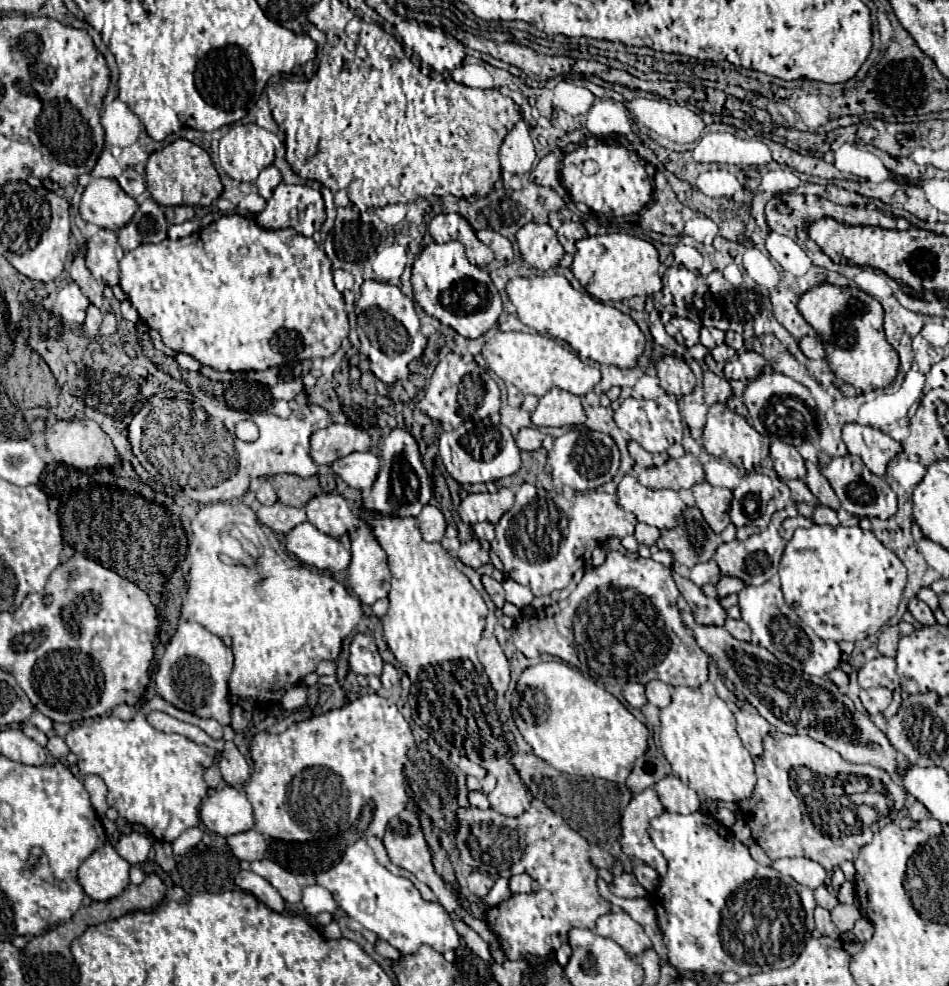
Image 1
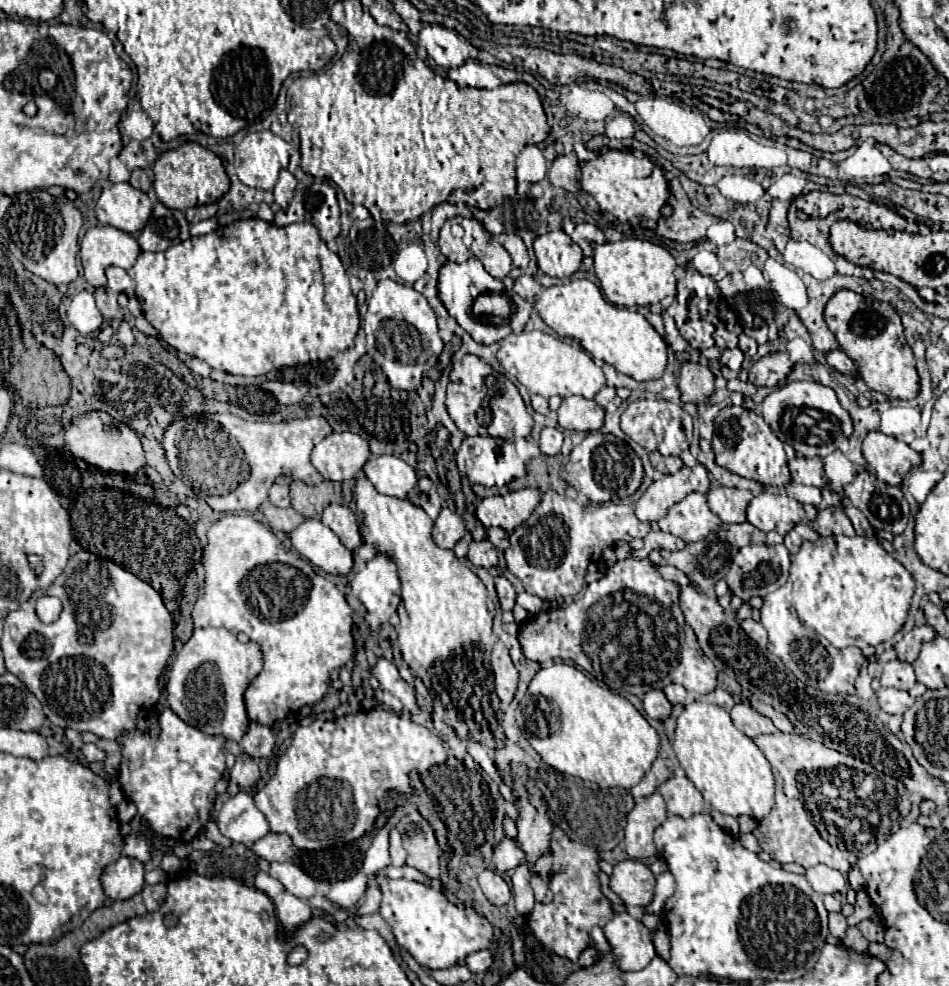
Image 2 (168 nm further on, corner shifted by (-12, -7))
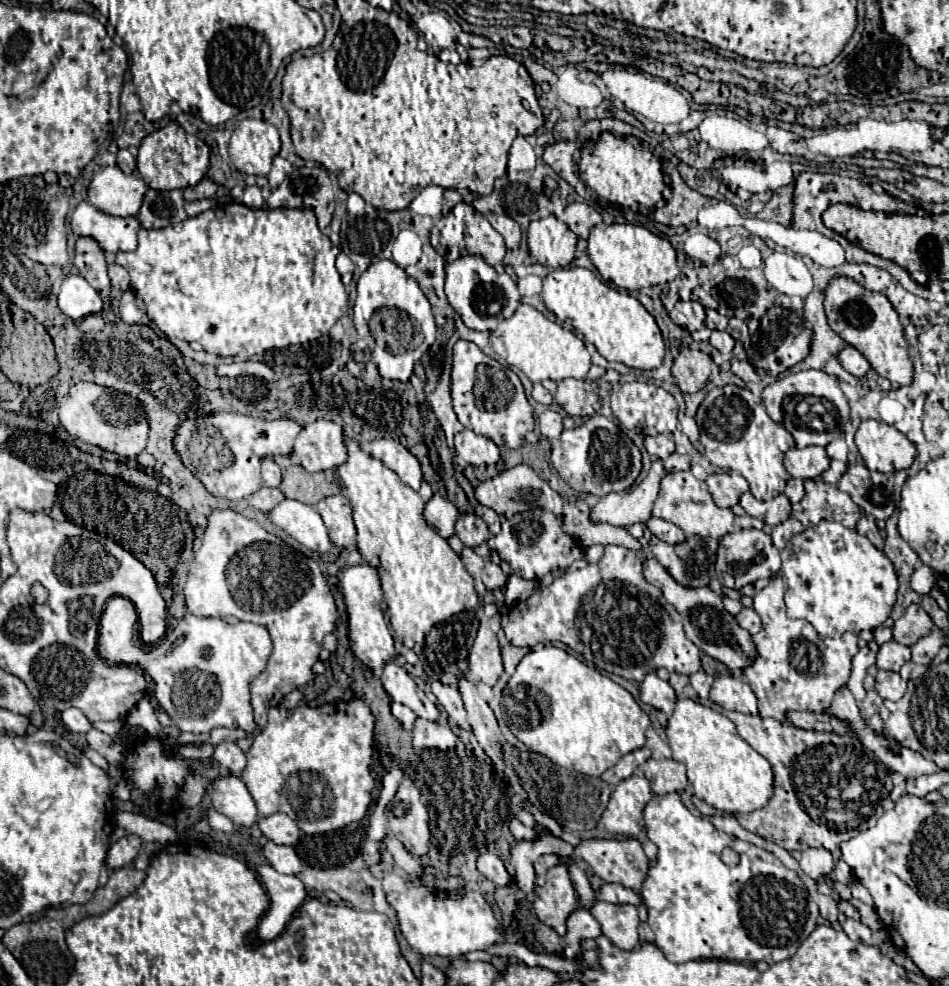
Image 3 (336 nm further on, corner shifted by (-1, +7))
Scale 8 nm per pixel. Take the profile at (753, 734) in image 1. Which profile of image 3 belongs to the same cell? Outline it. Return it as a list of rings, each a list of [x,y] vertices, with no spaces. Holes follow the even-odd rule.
[[[715,675],[715,677],[717,679],[711,685],[711,701],[713,703],[717,703],[729,711],[757,715],[757,697],[755,697],[755,693],[751,693],[751,687],[747,685],[747,681],[743,681],[743,677],[733,677],[733,675]]]

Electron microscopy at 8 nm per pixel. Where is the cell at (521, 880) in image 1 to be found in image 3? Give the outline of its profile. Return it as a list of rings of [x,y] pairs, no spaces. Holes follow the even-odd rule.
[[[554,854],[542,855],[534,862],[534,869],[536,873],[535,885],[543,886],[546,882],[547,871],[560,864],[560,858]]]

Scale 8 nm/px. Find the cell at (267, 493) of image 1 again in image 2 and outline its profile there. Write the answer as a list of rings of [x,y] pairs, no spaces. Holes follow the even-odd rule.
[[[274,483],[270,487],[270,501],[276,507],[290,507],[290,495],[288,495],[288,485],[282,483]]]

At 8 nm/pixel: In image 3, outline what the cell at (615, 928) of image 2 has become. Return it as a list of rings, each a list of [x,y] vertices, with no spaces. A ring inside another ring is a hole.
[[[599,901],[591,907],[591,913],[599,921],[603,935],[607,935],[617,947],[627,951],[637,947],[639,917],[635,905],[613,905],[613,903]]]

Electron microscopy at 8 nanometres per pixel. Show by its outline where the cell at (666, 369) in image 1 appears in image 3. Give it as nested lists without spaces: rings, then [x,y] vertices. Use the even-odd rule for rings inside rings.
[[[681,349],[671,371],[683,393],[697,393],[707,385],[711,367],[713,361],[707,353],[695,349]]]

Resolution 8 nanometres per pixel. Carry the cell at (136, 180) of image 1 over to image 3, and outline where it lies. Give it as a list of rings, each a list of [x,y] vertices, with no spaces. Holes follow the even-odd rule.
[[[119,149],[119,153],[117,153],[117,165],[119,165],[119,167],[121,167],[121,171],[123,171],[123,173],[127,173],[127,175],[135,173],[135,169],[137,169],[135,157],[133,157],[127,149]]]

